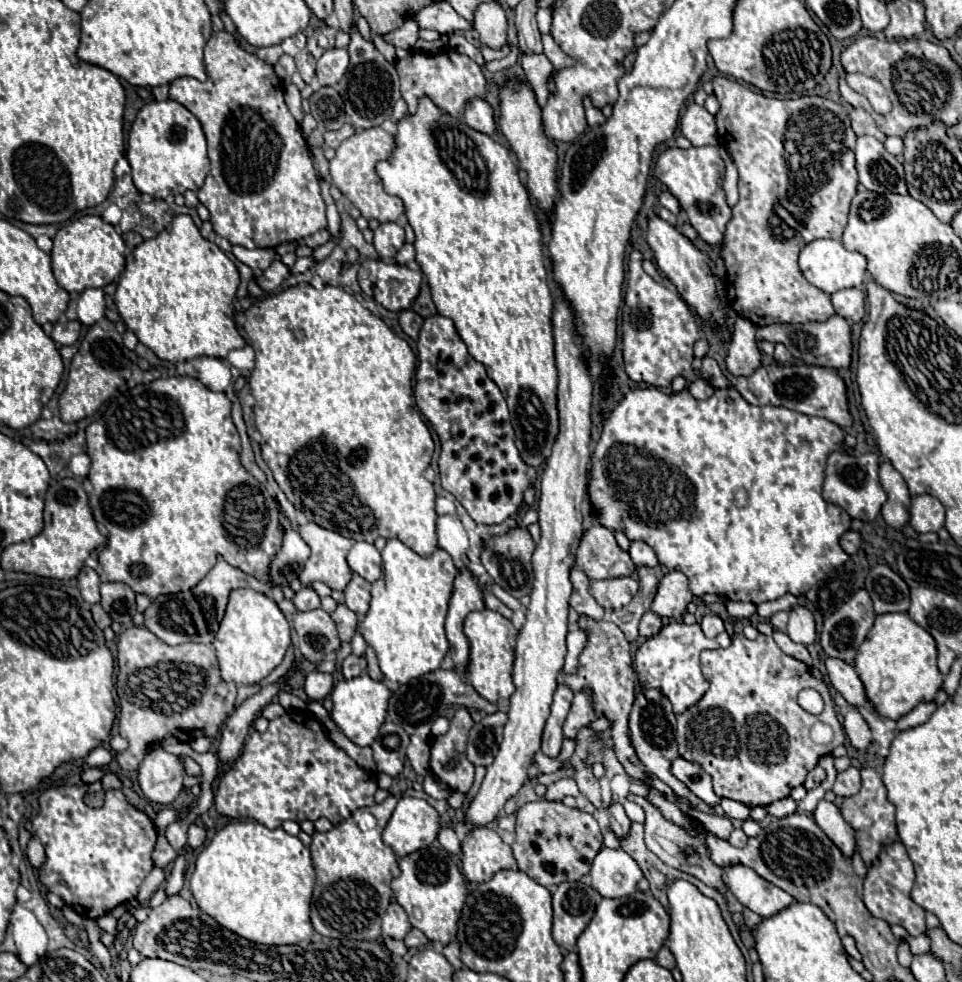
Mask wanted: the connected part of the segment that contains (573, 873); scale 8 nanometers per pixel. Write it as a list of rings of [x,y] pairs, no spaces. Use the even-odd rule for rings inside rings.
[[[540,798],[524,804],[516,812],[516,840],[512,844],[518,868],[542,886],[558,886],[562,882],[576,882],[590,872],[592,860],[602,848],[602,830],[592,814],[580,808],[568,808],[562,802]]]

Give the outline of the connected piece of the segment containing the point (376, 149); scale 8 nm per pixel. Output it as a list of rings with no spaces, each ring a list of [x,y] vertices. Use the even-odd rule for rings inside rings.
[[[370,128],[370,130],[358,130],[350,138],[346,138],[336,148],[336,156],[330,160],[332,182],[360,210],[360,214],[366,220],[374,218],[378,222],[396,222],[404,214],[402,200],[398,196],[390,196],[384,192],[384,186],[374,170],[376,162],[390,158],[392,150],[394,150],[394,136],[384,132],[382,128]]]

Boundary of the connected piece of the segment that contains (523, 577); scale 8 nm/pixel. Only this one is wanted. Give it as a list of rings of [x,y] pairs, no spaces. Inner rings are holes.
[[[516,526],[504,536],[494,536],[490,540],[486,540],[486,546],[482,552],[482,564],[488,570],[488,574],[492,576],[492,580],[500,588],[504,588],[508,594],[512,594],[516,600],[520,600],[532,592],[532,582],[534,582],[532,552],[534,552],[534,548],[536,548],[536,544],[524,526]]]

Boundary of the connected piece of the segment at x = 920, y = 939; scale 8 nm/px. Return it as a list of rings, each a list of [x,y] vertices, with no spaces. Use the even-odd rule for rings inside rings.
[[[928,934],[908,936],[908,938],[906,938],[906,942],[908,942],[908,946],[910,946],[910,952],[912,952],[912,954],[932,954]]]

